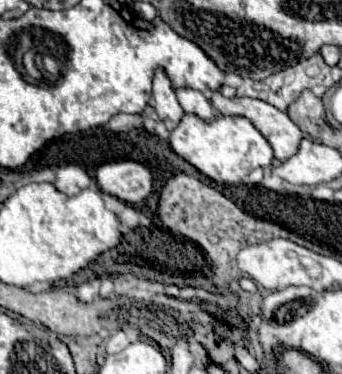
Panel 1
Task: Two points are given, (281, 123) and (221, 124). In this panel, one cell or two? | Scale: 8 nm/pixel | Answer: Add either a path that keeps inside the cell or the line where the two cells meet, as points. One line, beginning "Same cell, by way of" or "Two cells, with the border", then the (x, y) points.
Two cells, with the border (216, 114), (242, 116), (250, 119), (254, 127), (264, 135), (266, 141), (272, 146), (276, 161)

